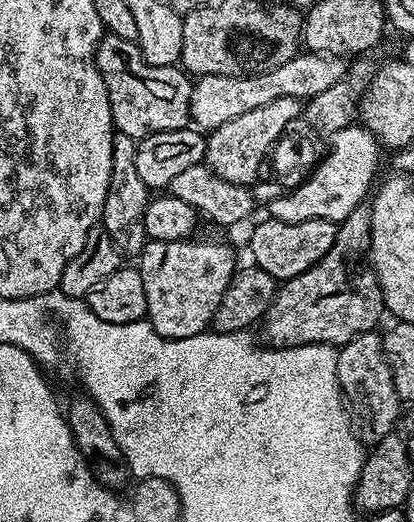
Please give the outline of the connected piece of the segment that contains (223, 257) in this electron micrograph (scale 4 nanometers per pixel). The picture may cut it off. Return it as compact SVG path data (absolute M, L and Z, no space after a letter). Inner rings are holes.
M196 239L149 240L138 257L142 286L146 286L146 319L166 338L190 338L205 331L238 267L230 245Z

